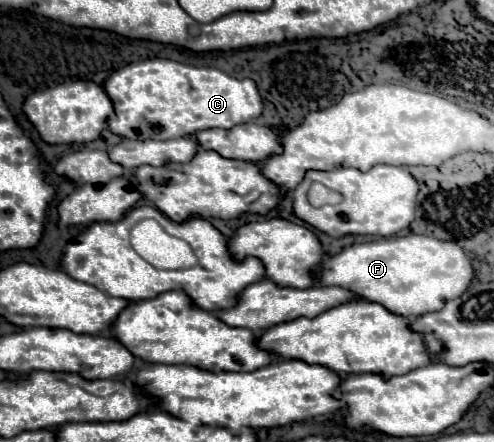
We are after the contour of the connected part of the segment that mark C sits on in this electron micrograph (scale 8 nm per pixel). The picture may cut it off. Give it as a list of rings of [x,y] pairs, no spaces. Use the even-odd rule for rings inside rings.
[[[161,58],[127,64],[125,68],[113,72],[105,80],[103,90],[107,92],[115,108],[115,118],[111,120],[109,130],[129,140],[149,140],[149,138],[171,140],[171,138],[193,136],[195,132],[205,130],[205,128],[233,128],[237,124],[245,124],[259,118],[263,112],[263,102],[253,80],[249,78],[237,80],[217,68],[207,68],[207,66],[195,68],[195,66],[175,62],[175,60],[161,60]]]

